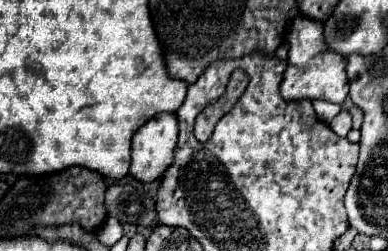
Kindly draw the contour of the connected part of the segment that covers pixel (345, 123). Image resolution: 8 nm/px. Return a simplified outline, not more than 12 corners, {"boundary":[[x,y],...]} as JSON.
{"boundary":[[347,110],[333,118],[329,126],[335,134],[347,136],[351,130],[351,114]]}

